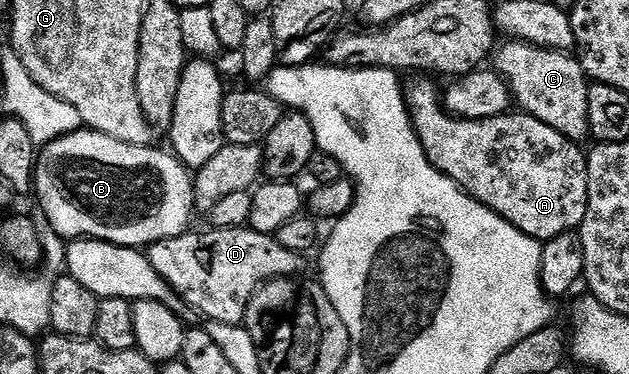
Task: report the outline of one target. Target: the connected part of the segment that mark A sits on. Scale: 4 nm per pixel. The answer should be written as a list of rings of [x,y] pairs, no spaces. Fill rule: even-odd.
[[[417,79],[407,89],[407,108],[413,123],[413,130],[421,140],[427,159],[443,175],[470,193],[479,203],[493,209],[511,227],[519,227],[523,235],[539,242],[550,241],[564,233],[580,230],[587,215],[589,192],[587,191],[586,154],[581,153],[582,146],[576,141],[568,141],[555,127],[547,127],[539,119],[524,111],[510,111],[501,117],[492,117],[482,121],[464,121],[445,111],[439,100],[439,89],[432,85],[432,80]]]

